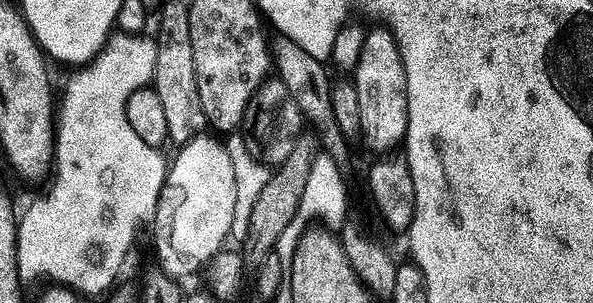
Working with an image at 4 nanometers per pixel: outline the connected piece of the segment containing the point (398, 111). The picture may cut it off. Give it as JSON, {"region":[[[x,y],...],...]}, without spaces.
{"region":[[[375,27],[367,33],[358,67],[353,72],[353,82],[359,93],[361,135],[365,143],[377,153],[393,153],[404,144],[409,132],[409,92],[406,66],[392,31]]]}

